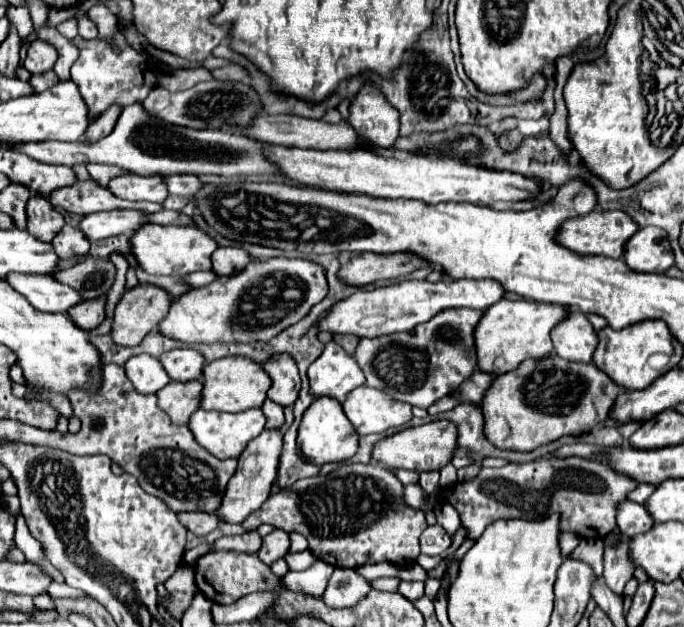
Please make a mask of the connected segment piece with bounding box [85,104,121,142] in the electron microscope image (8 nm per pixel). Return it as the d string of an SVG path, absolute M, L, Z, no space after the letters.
M113 104L109 110L105 110L91 126L89 126L89 130L87 130L87 138L91 140L91 142L97 142L97 140L101 140L103 136L107 136L111 130L113 130L113 124L117 122L117 116L121 114L121 106L117 106L117 104Z

